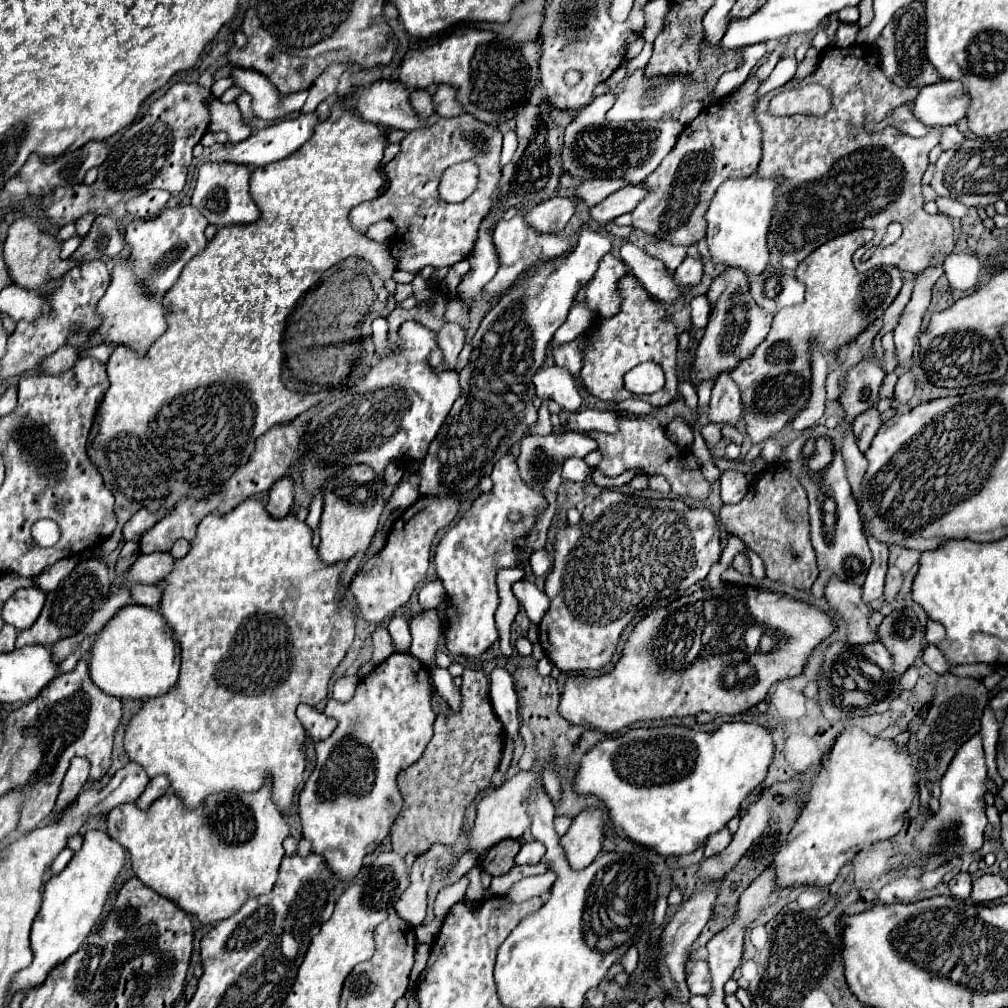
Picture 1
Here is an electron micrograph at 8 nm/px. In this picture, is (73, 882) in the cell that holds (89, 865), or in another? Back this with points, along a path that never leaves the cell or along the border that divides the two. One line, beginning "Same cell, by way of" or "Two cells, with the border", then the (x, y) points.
Same cell, by way of (83, 882)

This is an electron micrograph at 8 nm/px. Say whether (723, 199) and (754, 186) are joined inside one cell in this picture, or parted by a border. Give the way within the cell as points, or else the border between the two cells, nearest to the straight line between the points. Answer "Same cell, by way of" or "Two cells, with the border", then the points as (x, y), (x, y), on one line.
Same cell, by way of (739, 192)

